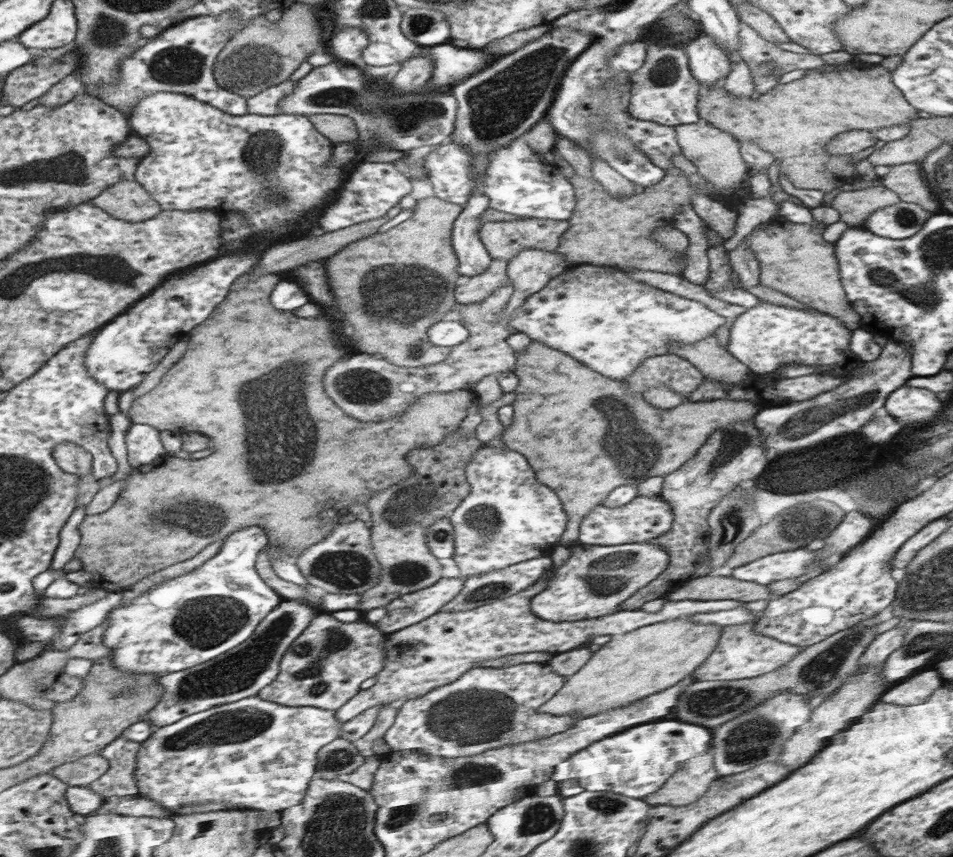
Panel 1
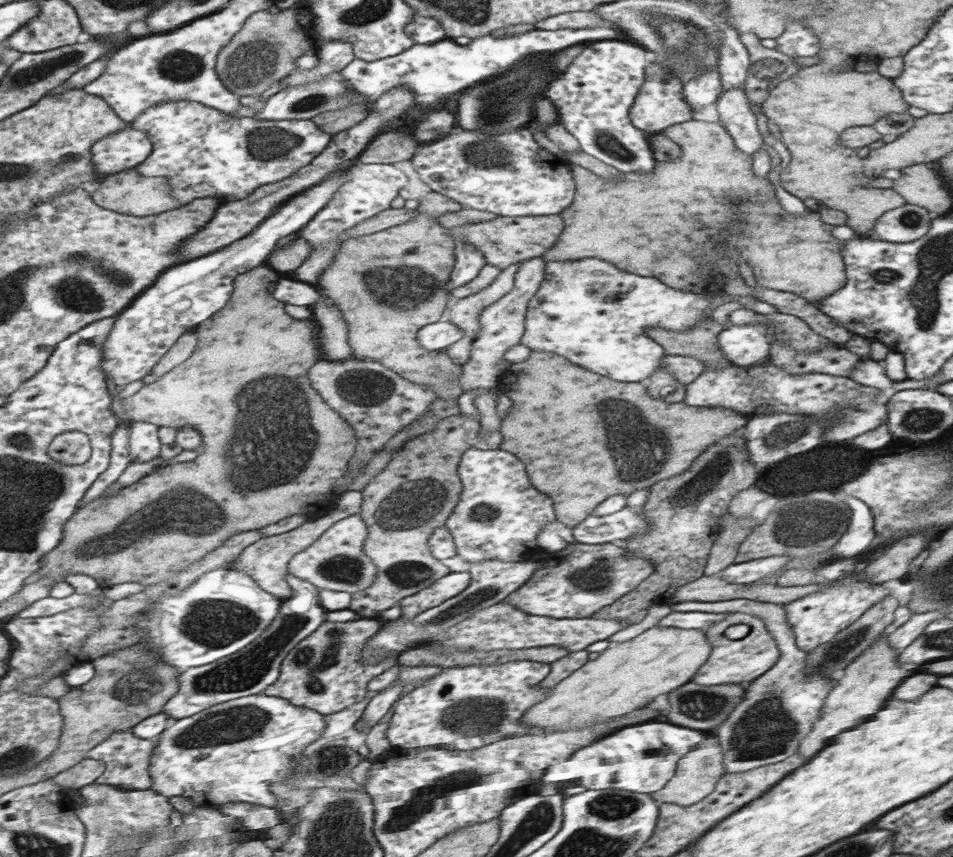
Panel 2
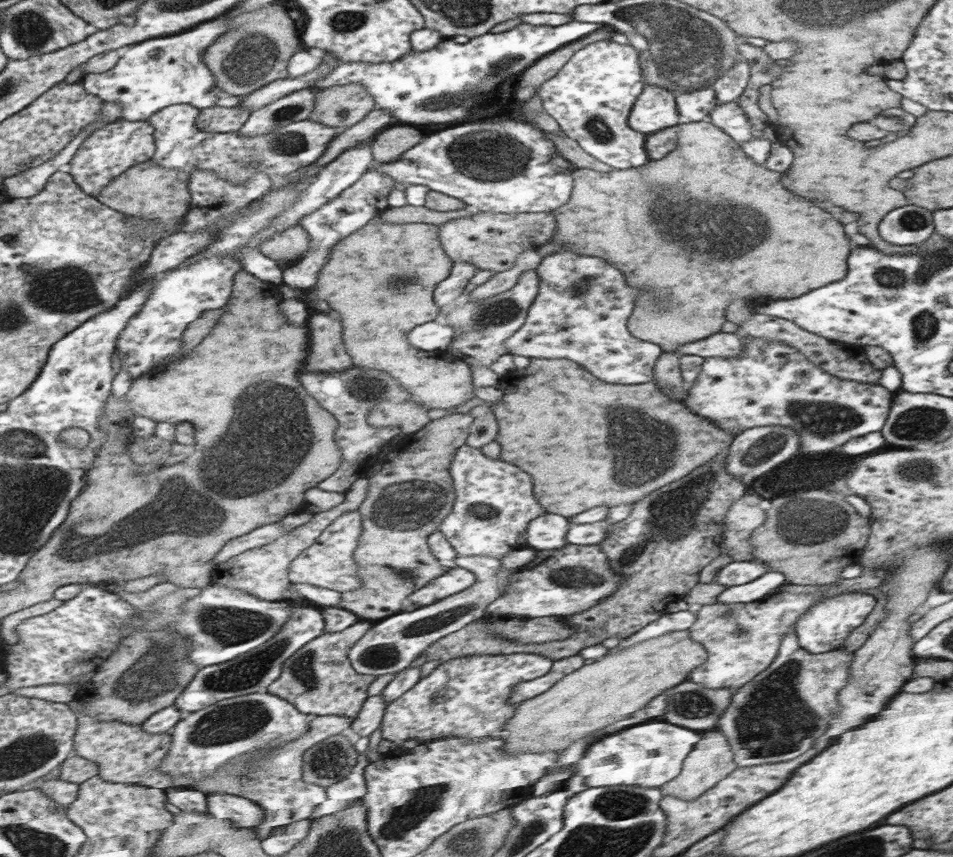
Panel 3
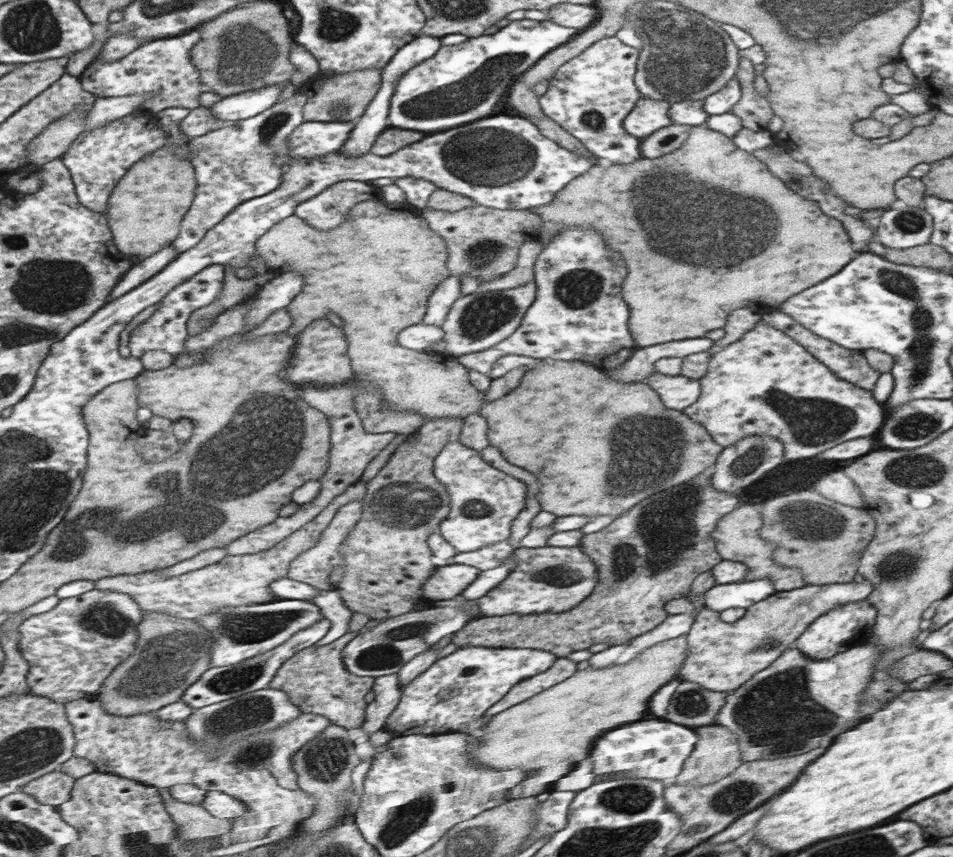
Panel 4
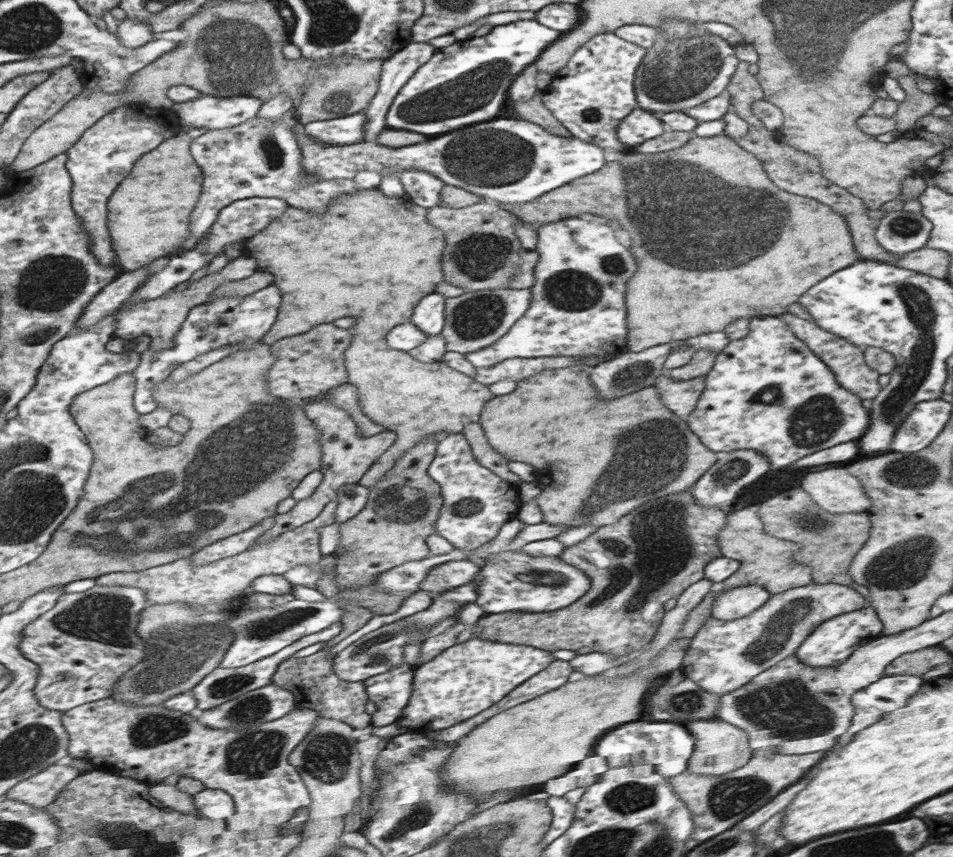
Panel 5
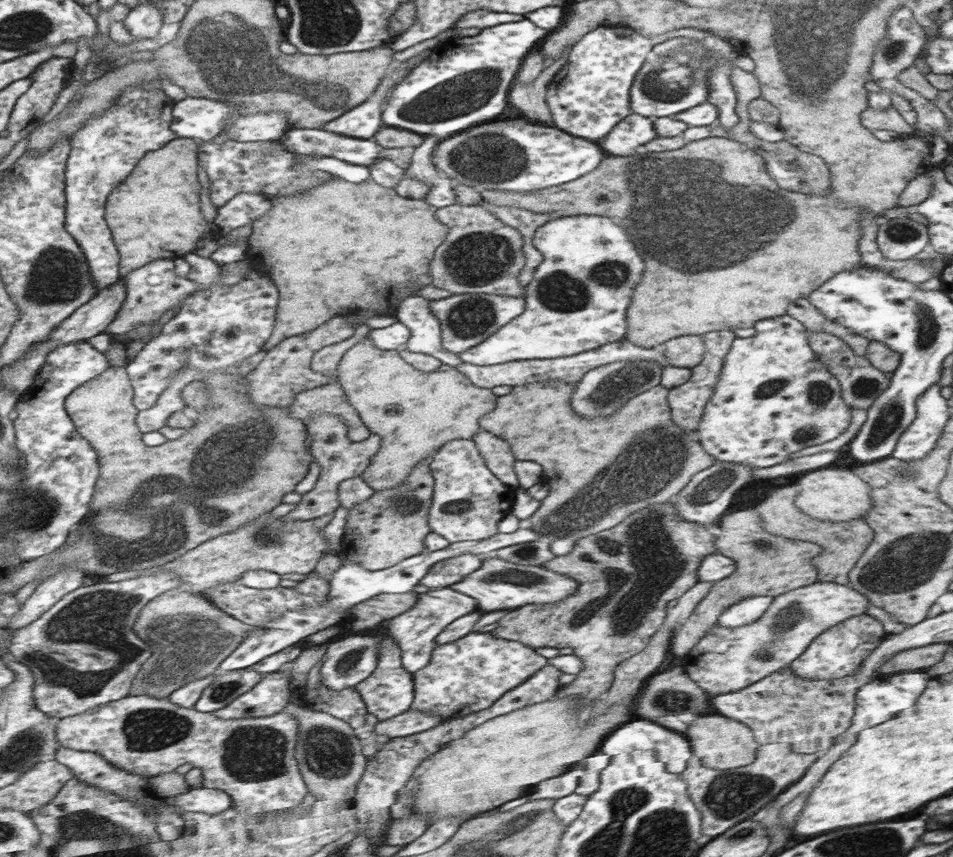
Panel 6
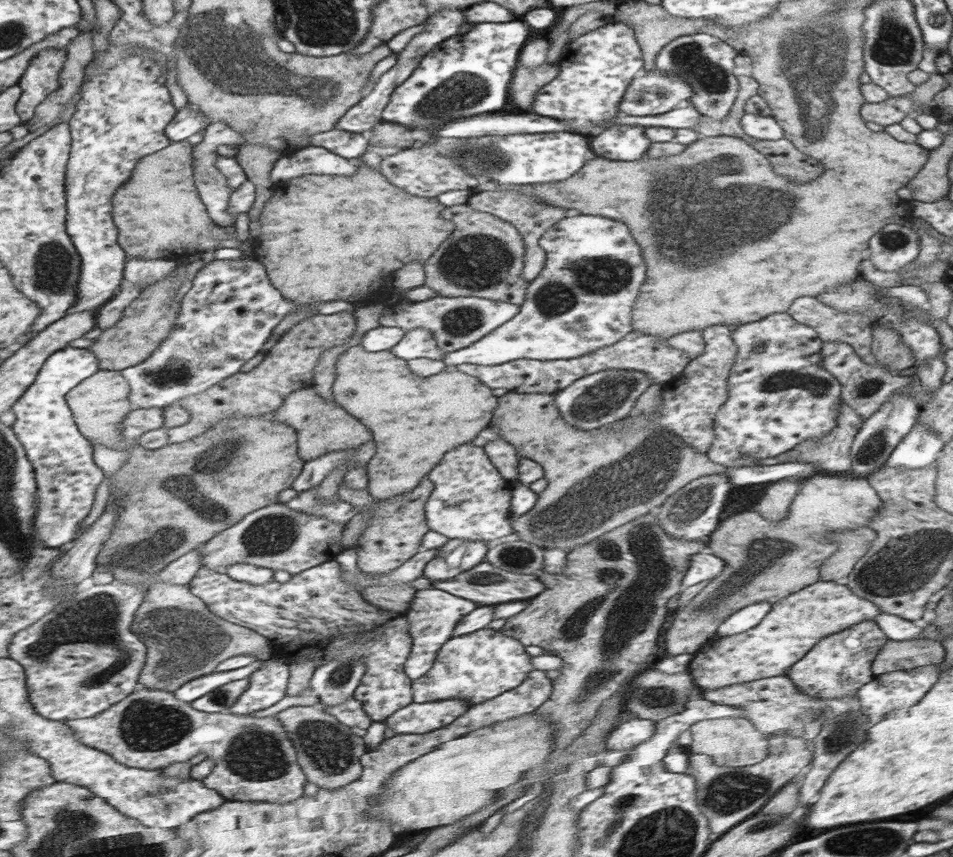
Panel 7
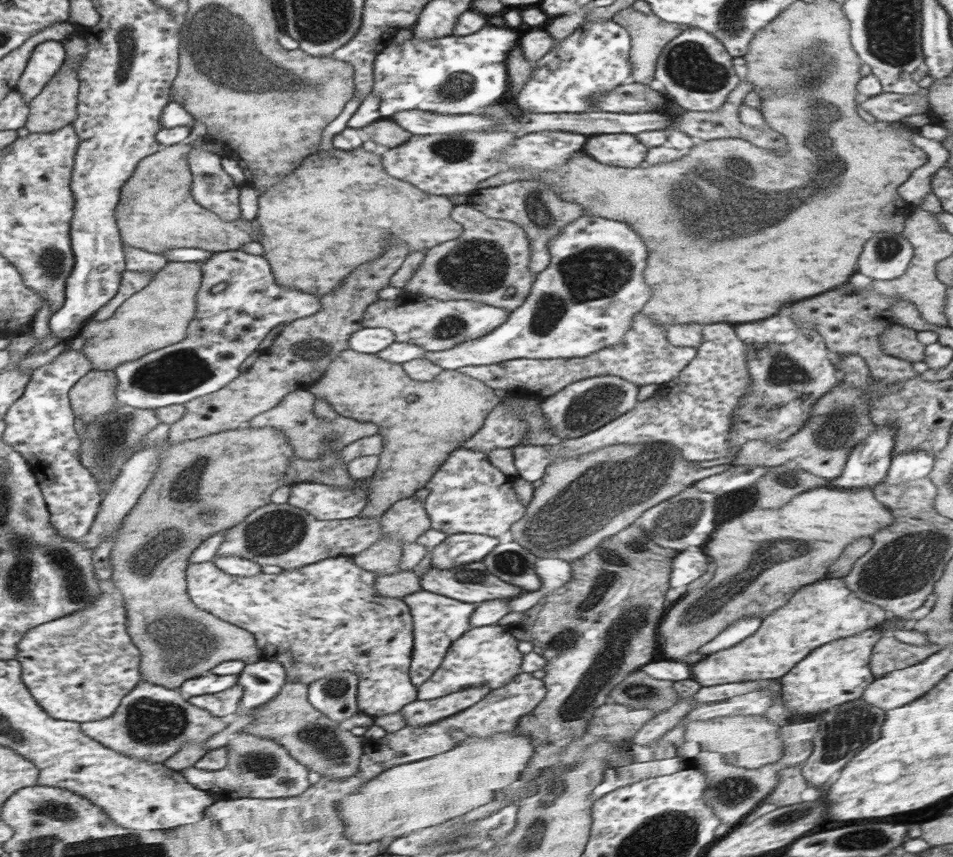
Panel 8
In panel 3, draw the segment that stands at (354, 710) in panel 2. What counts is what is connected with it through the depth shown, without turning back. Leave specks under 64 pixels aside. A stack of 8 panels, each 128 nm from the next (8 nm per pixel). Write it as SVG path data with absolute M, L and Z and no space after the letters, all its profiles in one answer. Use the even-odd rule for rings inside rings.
M314 716L309 723L309 731L301 739L289 741L285 745L263 749L253 757L245 756L227 767L221 767L213 778L197 783L197 790L205 793L225 793L242 796L265 808L265 822L255 828L256 837L262 841L271 836L275 828L284 827L297 821L311 818L315 808L328 799L328 792L323 786L311 784L304 778L305 752L331 736L341 734L352 722L347 716ZM243 776L243 778L241 778Z

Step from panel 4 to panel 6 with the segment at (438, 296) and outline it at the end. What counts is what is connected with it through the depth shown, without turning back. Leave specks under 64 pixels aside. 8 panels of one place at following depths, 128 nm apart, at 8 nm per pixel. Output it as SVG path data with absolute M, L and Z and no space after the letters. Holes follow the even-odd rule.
M413 295L405 297L397 308L397 320L412 332L412 338L409 338L402 349L407 352L419 352L419 354L433 356L441 365L456 368L463 362L459 360L457 354L453 354L441 346L439 320L429 310L429 303L431 301L421 298L419 295Z

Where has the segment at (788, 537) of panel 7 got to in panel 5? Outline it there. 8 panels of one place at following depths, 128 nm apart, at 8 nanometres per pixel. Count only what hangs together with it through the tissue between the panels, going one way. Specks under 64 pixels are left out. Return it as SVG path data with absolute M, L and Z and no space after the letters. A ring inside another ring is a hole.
M845 468L811 472L801 480L800 487L807 492L813 504L829 514L865 512L870 507L861 483ZM749 506L749 508L741 508L737 512L732 510L728 513L724 526L717 535L716 543L719 545L721 556L739 561L740 568L731 578L712 583L713 588L687 614L687 618L679 630L679 637L691 639L705 620L712 616L712 604L719 596L719 592L747 584L757 584L761 588L766 588L770 595L774 595L788 591L790 588L805 586L811 582L811 568L793 561L793 554L799 552L800 546L795 541L766 536L758 518L757 509L758 506Z

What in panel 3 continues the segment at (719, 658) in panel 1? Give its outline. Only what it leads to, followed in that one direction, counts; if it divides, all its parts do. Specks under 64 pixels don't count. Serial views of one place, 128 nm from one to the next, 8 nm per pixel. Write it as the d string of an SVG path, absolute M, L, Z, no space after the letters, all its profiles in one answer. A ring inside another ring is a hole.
M861 572L859 576L851 579L841 579L831 583L823 591L813 593L783 593L777 592L765 596L752 603L700 605L696 608L696 619L688 628L689 636L699 644L709 648L707 664L701 664L689 676L691 682L701 684L705 688L739 688L751 678L760 675L771 663L775 662L779 654L779 644L789 630L794 630L800 615L807 612L813 605L825 598L833 598L841 594L863 593L872 590L875 586L881 587L885 580L877 572ZM729 612L730 616L726 616ZM721 636L721 640L719 640Z

